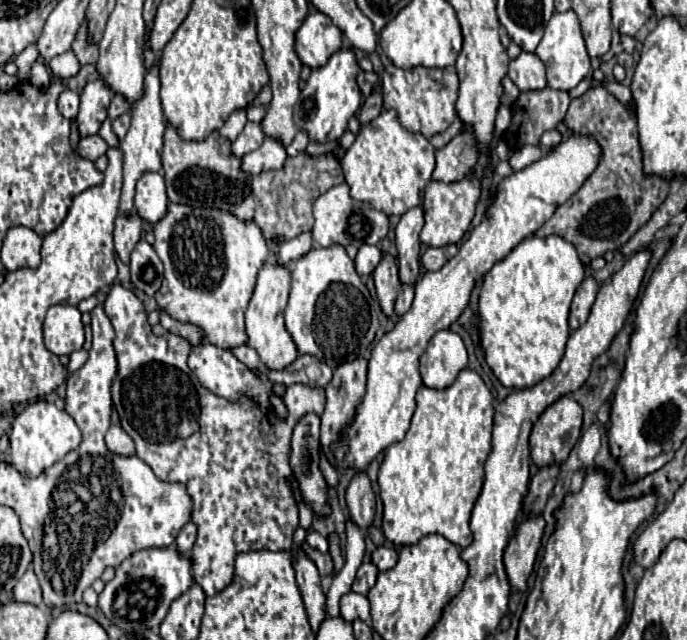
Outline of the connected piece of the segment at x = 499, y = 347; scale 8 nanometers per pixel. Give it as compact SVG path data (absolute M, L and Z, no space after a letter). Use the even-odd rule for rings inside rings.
M552 234L546 238L528 236L524 238L500 264L496 264L482 282L480 300L478 300L478 318L480 318L480 346L484 350L486 364L492 368L496 378L508 388L528 388L544 378L548 378L558 362L564 356L564 348L570 336L568 330L568 312L570 302L586 278L584 264L580 262L576 248L564 238Z

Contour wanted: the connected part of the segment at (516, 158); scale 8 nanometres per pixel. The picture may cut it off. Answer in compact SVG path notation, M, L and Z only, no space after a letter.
M520 148L514 152L514 156L508 160L508 164L512 166L512 170L520 170L526 168L528 164L532 164L534 160L538 160L542 156L540 148Z

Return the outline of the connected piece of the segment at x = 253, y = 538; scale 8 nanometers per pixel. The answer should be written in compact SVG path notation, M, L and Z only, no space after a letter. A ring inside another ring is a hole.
M114 284L104 302L104 310L116 330L114 350L118 358L118 374L112 382L114 408L120 416L122 428L136 444L136 456L152 468L156 478L186 486L186 492L194 504L192 522L198 526L198 536L188 560L192 564L194 580L202 586L204 594L214 596L232 582L232 564L236 554L292 548L292 534L298 528L298 504L290 484L290 436L304 414L320 414L324 410L324 390L302 384L288 386L282 398L288 410L288 416L284 418L280 418L274 408L264 408L258 400L248 396L242 396L234 402L226 400L208 392L192 374L186 364L192 346L184 338L170 332L164 336L152 334L152 328L146 322L144 306L130 290ZM186 424L190 424L190 434L180 428L186 428Z

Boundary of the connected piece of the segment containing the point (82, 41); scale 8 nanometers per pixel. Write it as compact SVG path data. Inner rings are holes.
M88 20L82 22L82 26L80 26L80 30L78 30L78 34L76 34L74 42L72 42L72 52L76 54L76 58L78 58L78 62L82 66L96 64L96 60L98 60L98 46L88 40Z

